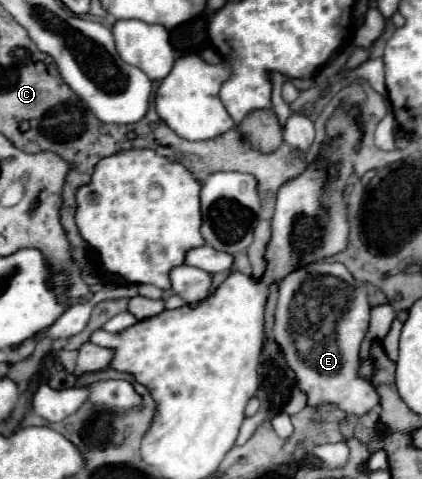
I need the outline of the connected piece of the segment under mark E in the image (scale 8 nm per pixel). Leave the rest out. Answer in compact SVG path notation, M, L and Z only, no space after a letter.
M312 263L304 269L296 269L280 283L274 339L282 347L288 367L296 371L300 389L308 395L308 405L330 403L342 411L364 415L380 405L380 397L370 381L358 377L358 353L360 343L368 331L370 303L364 289L356 283L352 273L342 263Z

